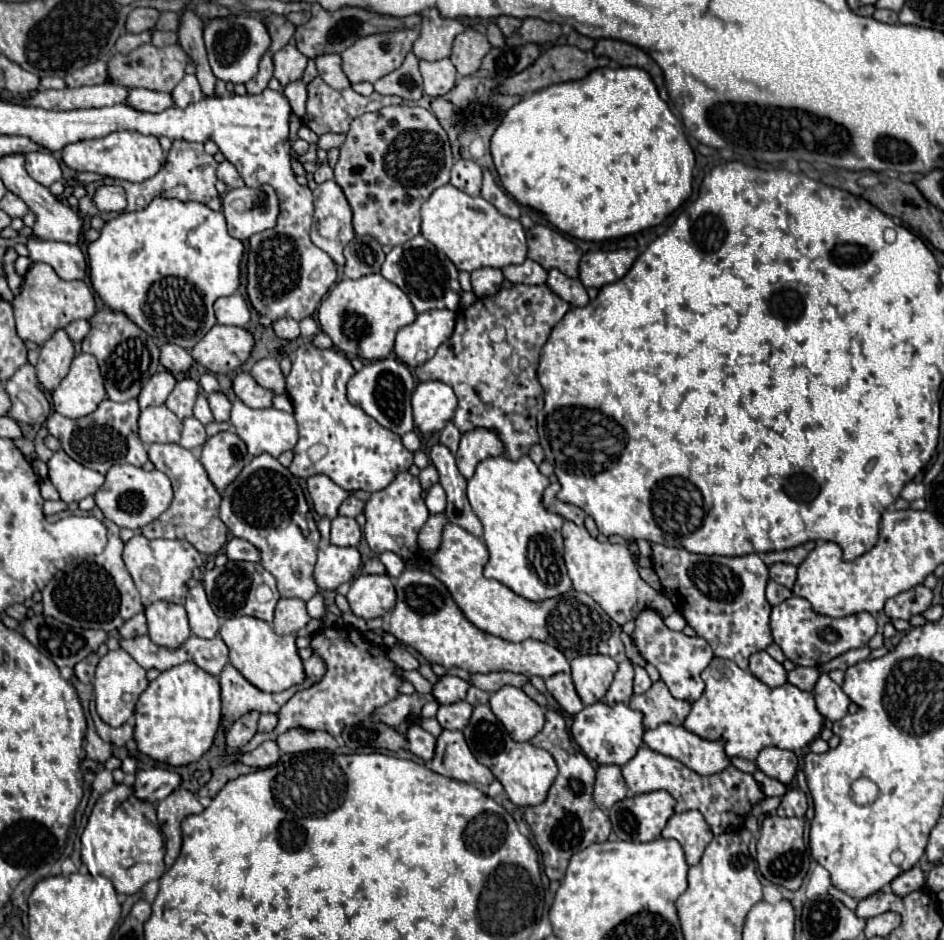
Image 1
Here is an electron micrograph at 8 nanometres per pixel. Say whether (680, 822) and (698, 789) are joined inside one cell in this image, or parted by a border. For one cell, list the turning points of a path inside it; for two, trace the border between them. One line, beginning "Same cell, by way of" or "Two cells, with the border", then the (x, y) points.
Two cells, with the border (675, 812), (683, 813), (686, 811), (698, 810), (704, 816), (706, 823), (708, 823), (708, 825), (710, 826), (713, 836)

